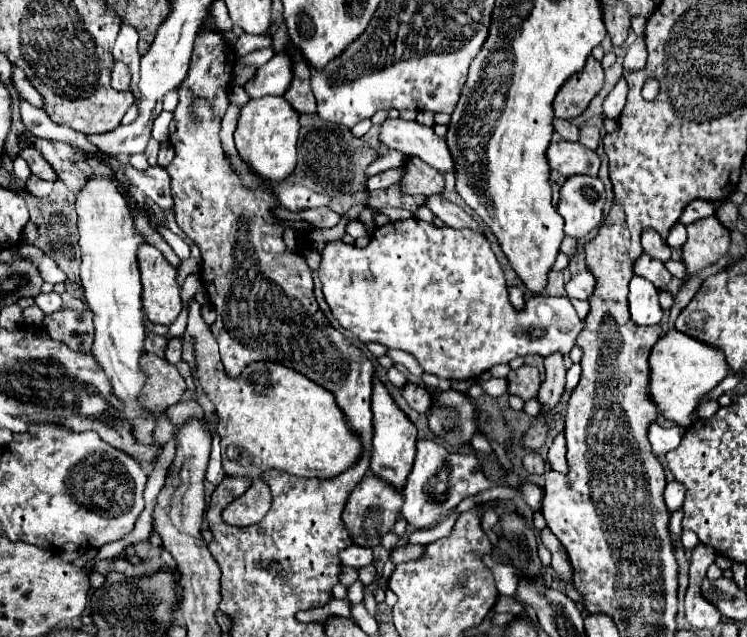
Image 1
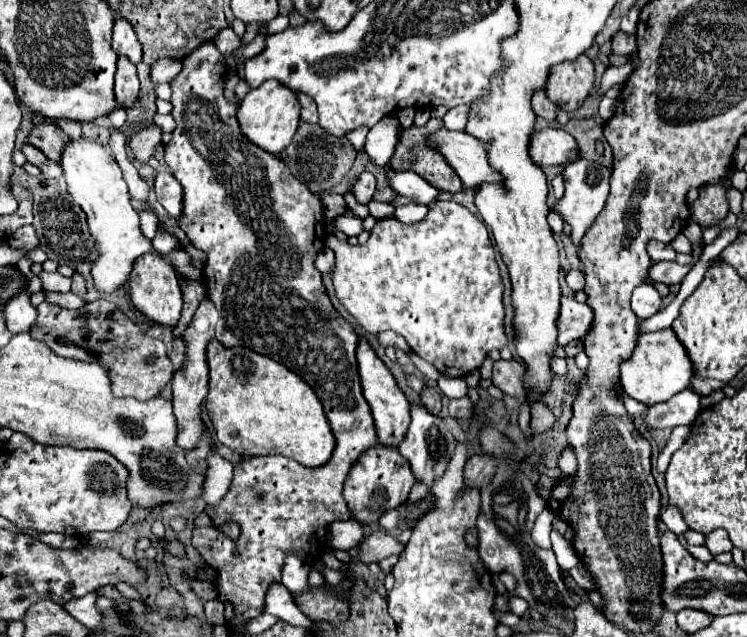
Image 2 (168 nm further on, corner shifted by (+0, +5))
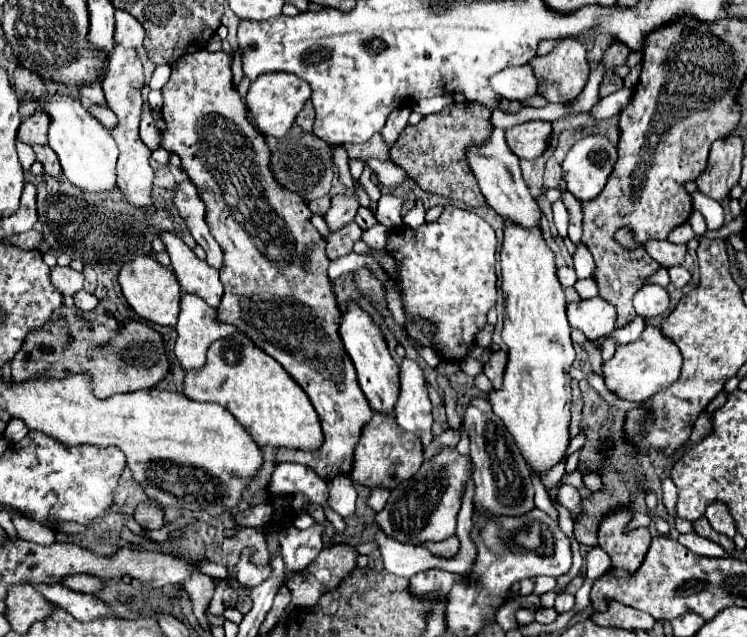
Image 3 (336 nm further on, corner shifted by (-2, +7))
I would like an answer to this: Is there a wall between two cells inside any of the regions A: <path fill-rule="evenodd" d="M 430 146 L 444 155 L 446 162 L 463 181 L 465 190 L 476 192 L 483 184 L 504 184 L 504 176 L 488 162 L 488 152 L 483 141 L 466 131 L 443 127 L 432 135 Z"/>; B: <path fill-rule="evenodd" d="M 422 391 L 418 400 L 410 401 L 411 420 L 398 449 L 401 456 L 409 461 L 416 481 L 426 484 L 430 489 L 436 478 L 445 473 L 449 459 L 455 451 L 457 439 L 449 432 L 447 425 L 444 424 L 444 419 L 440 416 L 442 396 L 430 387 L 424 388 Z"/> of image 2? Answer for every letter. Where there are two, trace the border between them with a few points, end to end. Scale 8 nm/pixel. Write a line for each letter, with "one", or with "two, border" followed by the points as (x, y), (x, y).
A: one
B: two, border (418, 399), (428, 411), (434, 415), (439, 415)

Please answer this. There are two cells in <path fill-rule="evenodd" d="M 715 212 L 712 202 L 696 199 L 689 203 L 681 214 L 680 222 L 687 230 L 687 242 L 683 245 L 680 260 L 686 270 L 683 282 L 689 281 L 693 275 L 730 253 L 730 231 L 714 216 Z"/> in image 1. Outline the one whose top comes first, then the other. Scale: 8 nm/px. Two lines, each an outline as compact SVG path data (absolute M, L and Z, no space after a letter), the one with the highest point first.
M696 199L689 203L681 214L680 222L687 226L701 219L715 215L715 207L712 202Z
M709 216L707 218L695 221L686 226L687 230L687 242L683 245L681 260L686 270L686 276L684 276L683 282L689 281L693 275L699 273L705 267L717 263L721 257L730 253L730 231L722 225L715 216Z

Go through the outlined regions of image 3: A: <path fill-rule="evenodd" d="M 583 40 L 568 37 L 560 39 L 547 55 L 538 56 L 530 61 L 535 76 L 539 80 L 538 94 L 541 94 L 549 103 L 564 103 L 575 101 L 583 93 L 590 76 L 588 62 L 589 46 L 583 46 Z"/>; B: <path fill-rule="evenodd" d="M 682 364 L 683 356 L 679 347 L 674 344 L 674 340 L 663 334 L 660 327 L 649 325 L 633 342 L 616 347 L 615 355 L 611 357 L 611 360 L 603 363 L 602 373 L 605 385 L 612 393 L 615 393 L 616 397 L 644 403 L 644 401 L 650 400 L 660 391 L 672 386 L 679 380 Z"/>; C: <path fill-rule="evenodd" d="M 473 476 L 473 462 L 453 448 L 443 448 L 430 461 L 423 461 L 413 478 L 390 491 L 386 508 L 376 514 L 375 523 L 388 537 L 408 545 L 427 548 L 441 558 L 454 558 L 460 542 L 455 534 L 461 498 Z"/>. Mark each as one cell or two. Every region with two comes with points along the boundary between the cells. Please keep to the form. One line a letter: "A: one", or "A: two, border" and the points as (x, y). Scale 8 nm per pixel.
A: one
B: one
C: two, border (454, 535), (438, 541), (428, 539), (417, 542), (408, 540), (406, 542)

